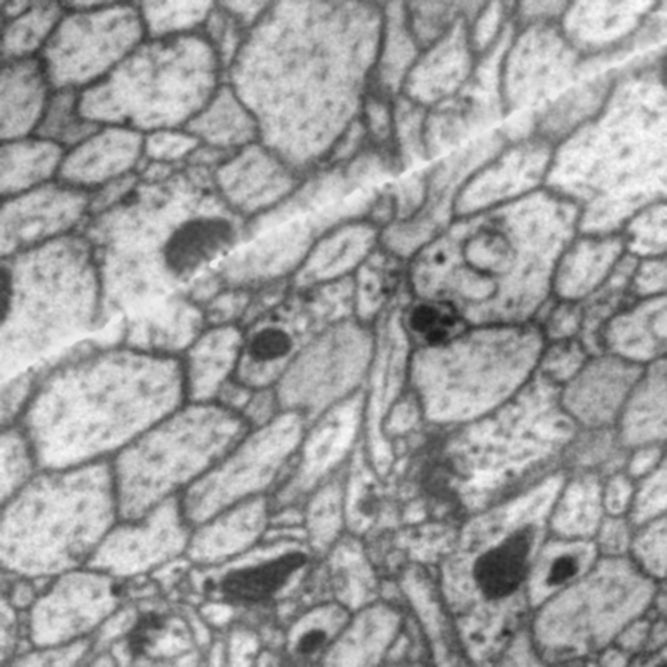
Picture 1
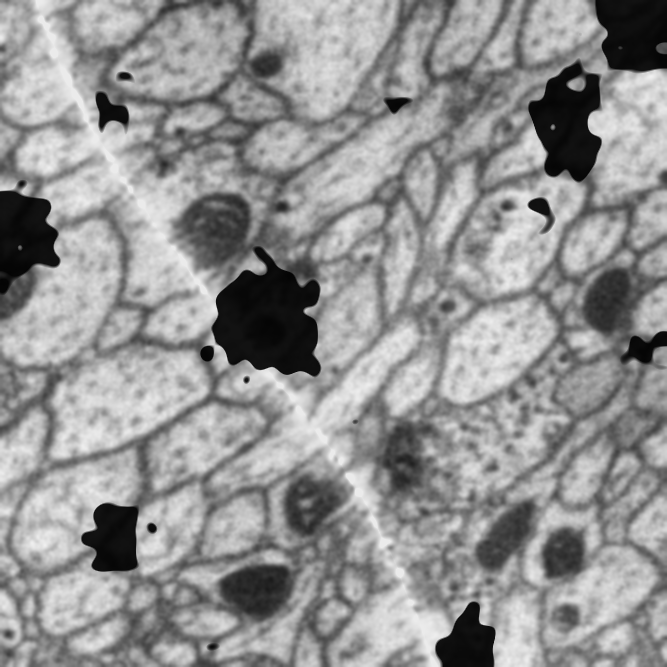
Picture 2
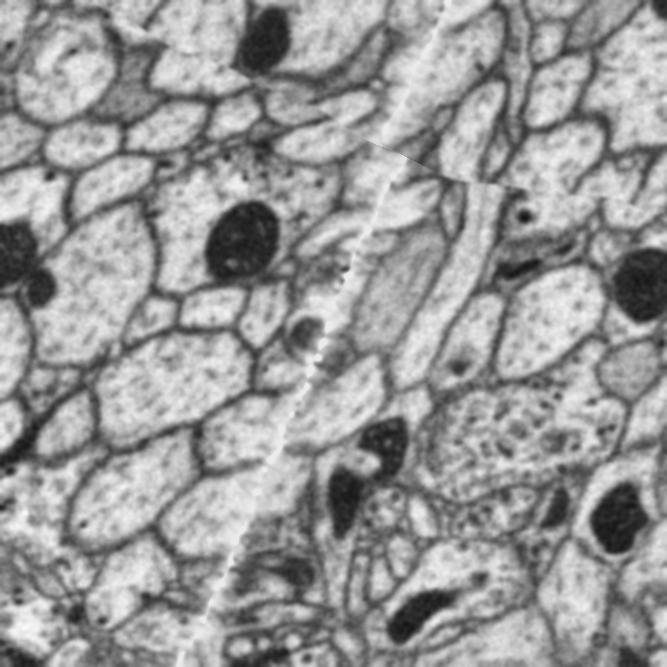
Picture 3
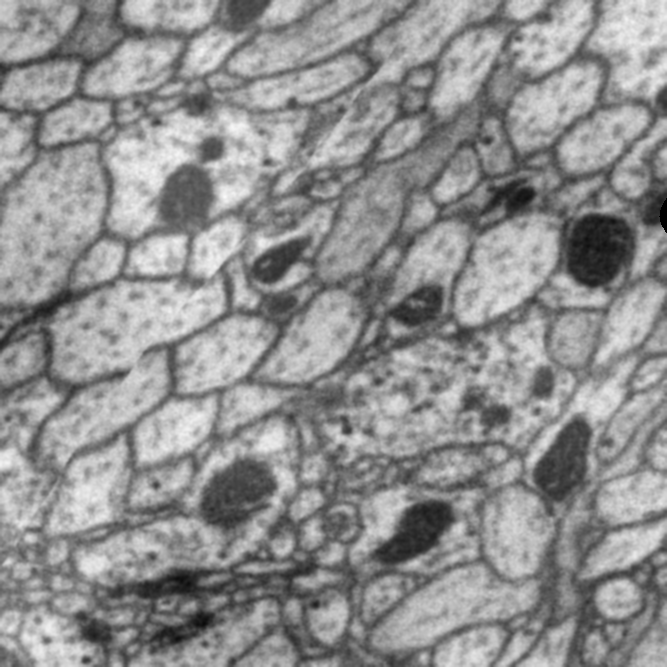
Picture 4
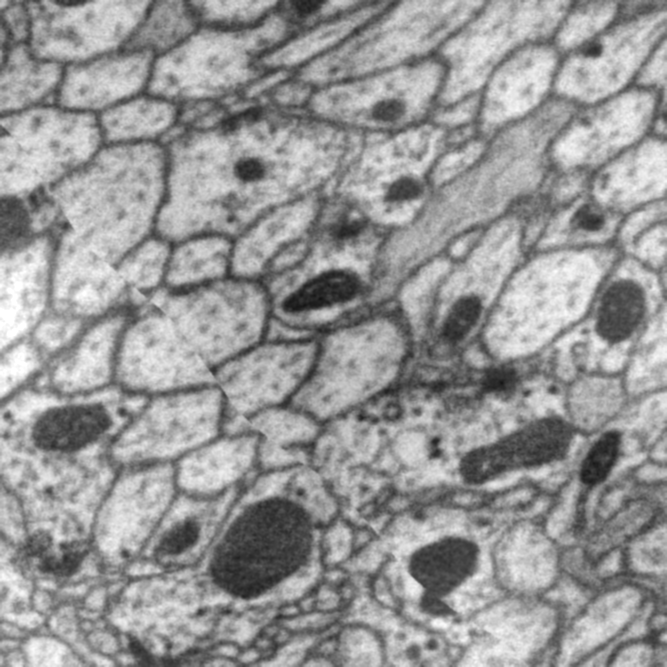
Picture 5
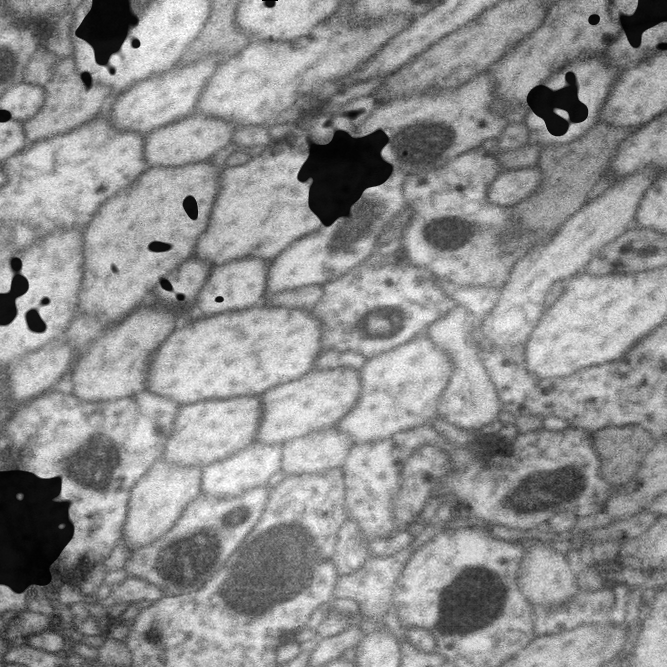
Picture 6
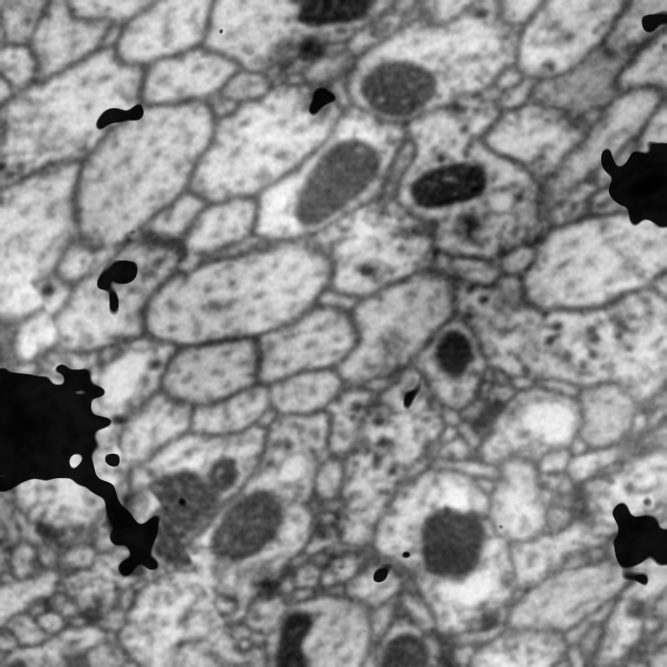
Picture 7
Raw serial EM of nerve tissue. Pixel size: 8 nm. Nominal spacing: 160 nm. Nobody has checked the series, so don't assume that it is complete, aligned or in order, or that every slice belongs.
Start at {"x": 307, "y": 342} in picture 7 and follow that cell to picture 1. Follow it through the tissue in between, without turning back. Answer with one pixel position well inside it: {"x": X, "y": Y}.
{"x": 197, "y": 436}

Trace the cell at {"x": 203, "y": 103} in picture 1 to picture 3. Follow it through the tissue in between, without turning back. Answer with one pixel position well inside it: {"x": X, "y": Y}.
{"x": 195, "y": 39}

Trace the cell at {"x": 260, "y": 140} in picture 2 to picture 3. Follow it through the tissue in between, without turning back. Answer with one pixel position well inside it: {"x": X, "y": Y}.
{"x": 335, "y": 138}

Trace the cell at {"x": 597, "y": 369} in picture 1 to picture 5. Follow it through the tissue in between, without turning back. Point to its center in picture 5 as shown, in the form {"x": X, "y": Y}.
{"x": 594, "y": 399}

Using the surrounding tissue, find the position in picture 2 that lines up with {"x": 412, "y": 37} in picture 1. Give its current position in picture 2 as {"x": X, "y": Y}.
{"x": 414, "y": 27}

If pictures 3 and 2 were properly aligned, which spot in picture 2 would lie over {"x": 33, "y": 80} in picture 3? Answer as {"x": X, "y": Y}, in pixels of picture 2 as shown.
{"x": 29, "y": 66}

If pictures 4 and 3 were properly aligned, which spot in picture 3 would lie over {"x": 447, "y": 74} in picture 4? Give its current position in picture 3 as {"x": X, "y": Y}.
{"x": 472, "y": 103}

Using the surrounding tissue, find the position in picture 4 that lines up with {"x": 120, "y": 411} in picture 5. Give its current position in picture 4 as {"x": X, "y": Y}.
{"x": 76, "y": 379}

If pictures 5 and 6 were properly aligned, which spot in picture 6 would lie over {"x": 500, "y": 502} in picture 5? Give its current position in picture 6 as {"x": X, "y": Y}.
{"x": 524, "y": 545}

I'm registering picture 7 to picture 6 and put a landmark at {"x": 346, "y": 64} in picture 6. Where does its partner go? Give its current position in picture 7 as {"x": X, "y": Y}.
{"x": 319, "y": 19}

